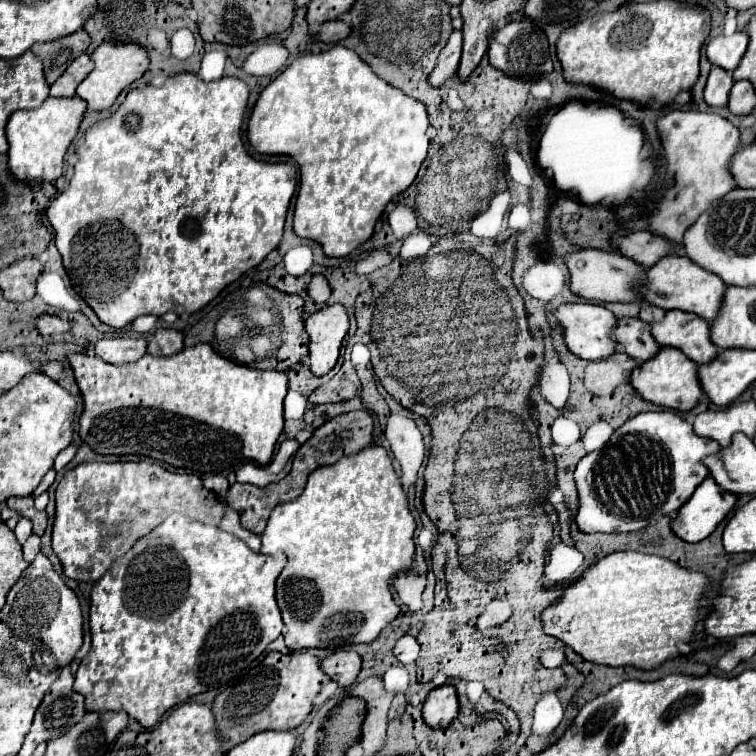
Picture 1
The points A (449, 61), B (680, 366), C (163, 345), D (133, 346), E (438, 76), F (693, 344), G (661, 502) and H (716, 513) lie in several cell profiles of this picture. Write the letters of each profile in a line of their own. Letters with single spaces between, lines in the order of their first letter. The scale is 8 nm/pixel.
A E
B
C
D
F
G
H

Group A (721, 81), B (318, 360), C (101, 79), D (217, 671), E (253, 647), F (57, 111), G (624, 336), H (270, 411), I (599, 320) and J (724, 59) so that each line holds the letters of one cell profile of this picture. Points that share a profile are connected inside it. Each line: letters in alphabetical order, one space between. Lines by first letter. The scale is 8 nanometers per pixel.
A
B
C
D E
F
G
H
I
J

